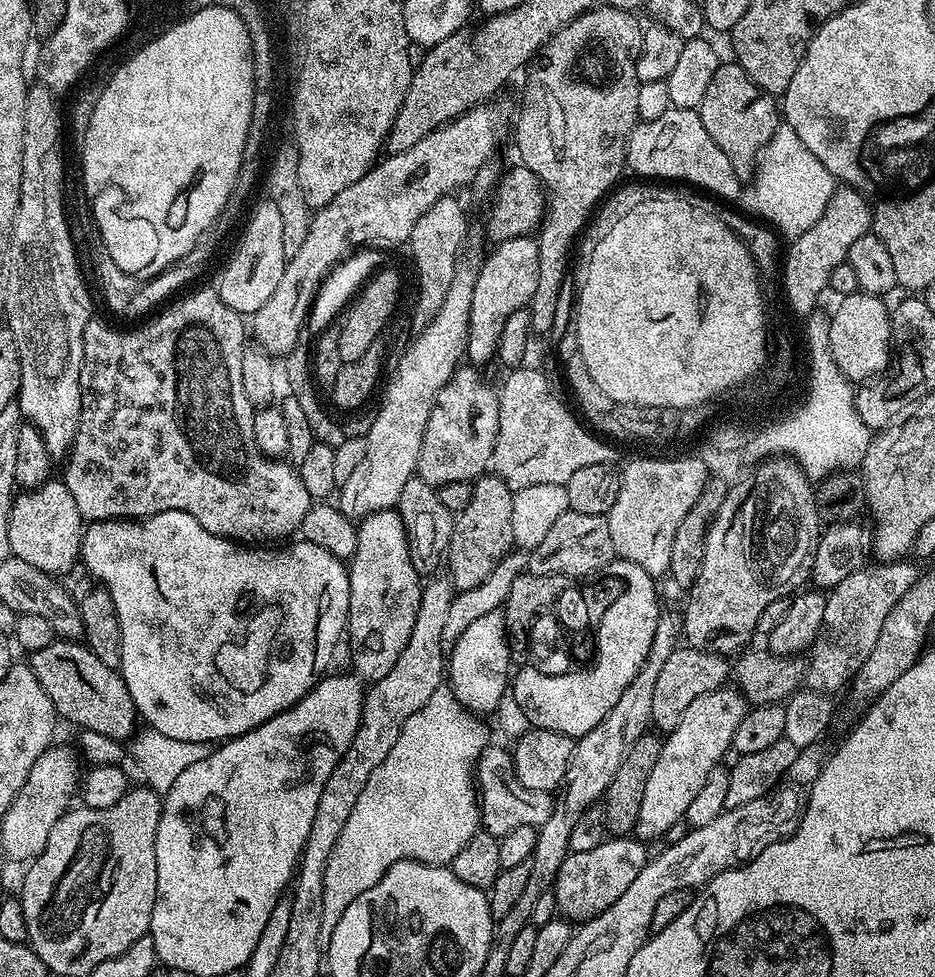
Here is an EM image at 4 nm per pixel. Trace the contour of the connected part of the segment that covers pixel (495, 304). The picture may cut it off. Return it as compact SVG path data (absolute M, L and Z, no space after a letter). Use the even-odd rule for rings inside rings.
M528 234L515 236L499 241L493 248L496 249L474 273L466 356L476 366L485 366L497 359L496 351L502 338L502 326L506 326L506 318L510 318L514 310L527 308L530 298L534 298L534 289L538 287L538 242L535 238Z

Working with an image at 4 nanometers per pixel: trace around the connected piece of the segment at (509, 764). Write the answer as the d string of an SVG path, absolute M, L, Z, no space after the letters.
M489 746L482 750L480 760L476 764L476 783L481 825L483 831L494 837L510 834L510 830L515 830L518 826L534 826L538 829L552 813L553 793L526 790L526 786L518 782L512 754L507 747L504 749Z

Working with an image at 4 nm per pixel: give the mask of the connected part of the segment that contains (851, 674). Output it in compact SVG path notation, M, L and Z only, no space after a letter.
M901 558L891 562L876 562L854 570L838 586L834 586L825 595L826 610L822 610L822 626L816 634L810 649L810 659L806 664L806 684L809 689L833 694L839 688L847 689L856 676L856 672L870 658L870 650L874 650L874 642L878 642L878 634L882 634L882 622L886 622L886 614L894 610L898 598L914 586L918 569L907 564Z

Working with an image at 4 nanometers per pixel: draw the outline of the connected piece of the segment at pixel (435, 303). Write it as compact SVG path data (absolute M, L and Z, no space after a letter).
M455 195L443 196L434 202L434 206L418 218L408 239L407 247L412 248L412 260L416 263L416 284L420 287L416 296L416 320L420 326L429 324L434 314L438 314L446 292L458 278L456 263L460 260L460 243L468 232L468 216L456 199Z

